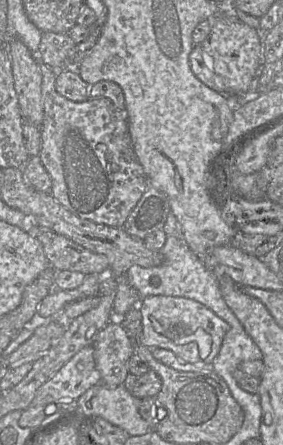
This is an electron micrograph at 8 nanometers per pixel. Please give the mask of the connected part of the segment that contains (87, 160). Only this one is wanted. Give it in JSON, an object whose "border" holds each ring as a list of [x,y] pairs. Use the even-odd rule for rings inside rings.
{"border":[[[42,61],[38,62],[42,75],[41,94],[44,118],[40,127],[39,157],[52,180],[51,195],[63,207],[80,218],[112,227],[123,228],[131,210],[148,187],[148,179],[132,148],[128,122],[124,111],[105,97],[74,102],[60,95],[55,87],[56,74]]]}

